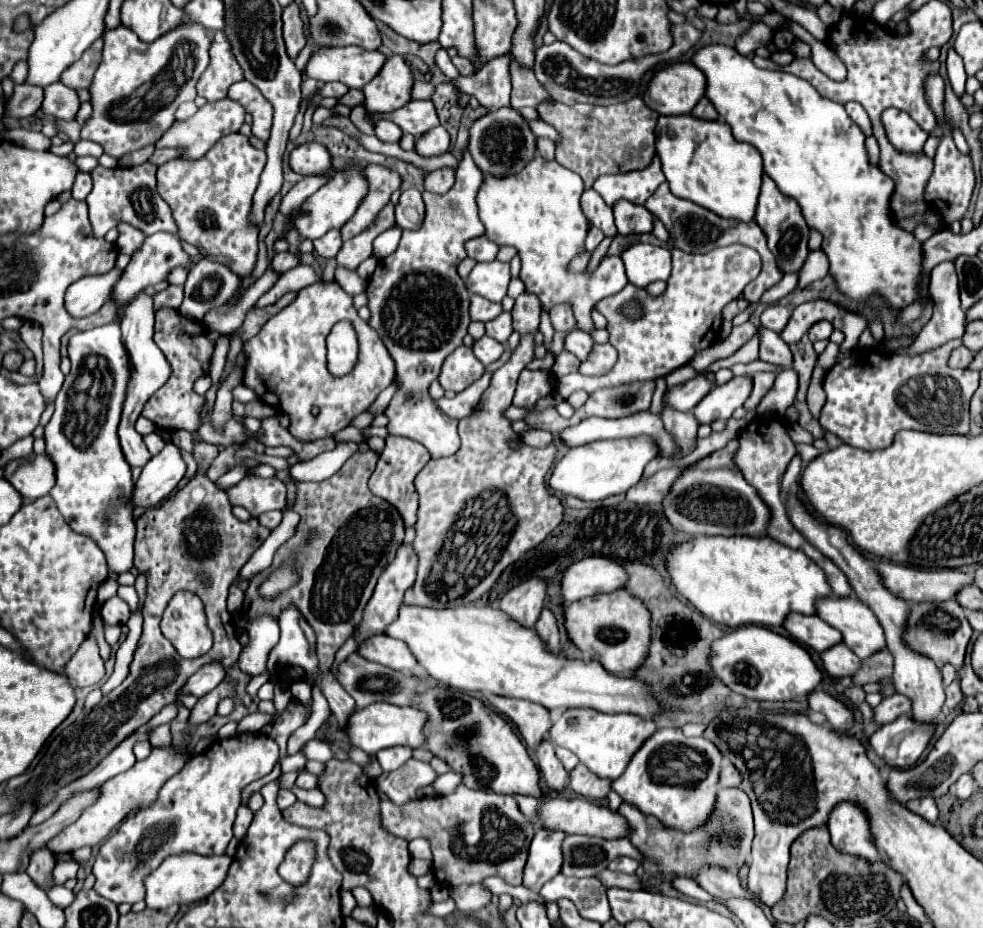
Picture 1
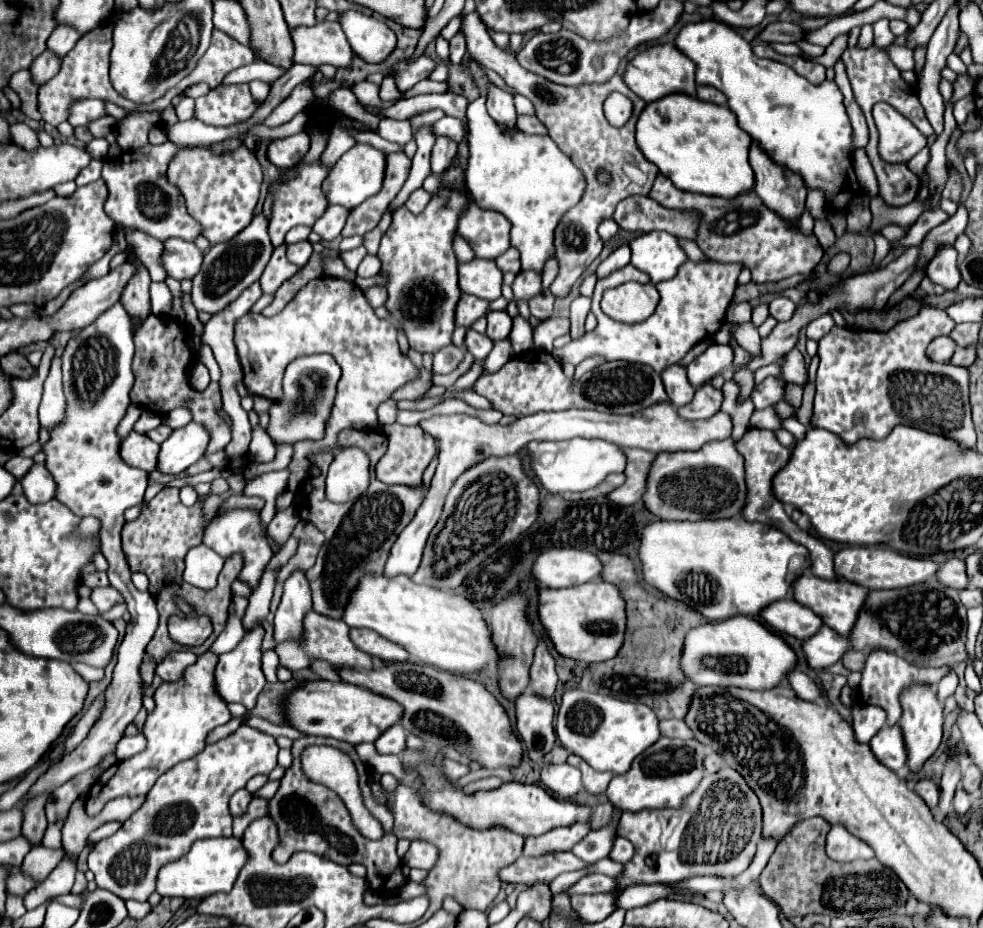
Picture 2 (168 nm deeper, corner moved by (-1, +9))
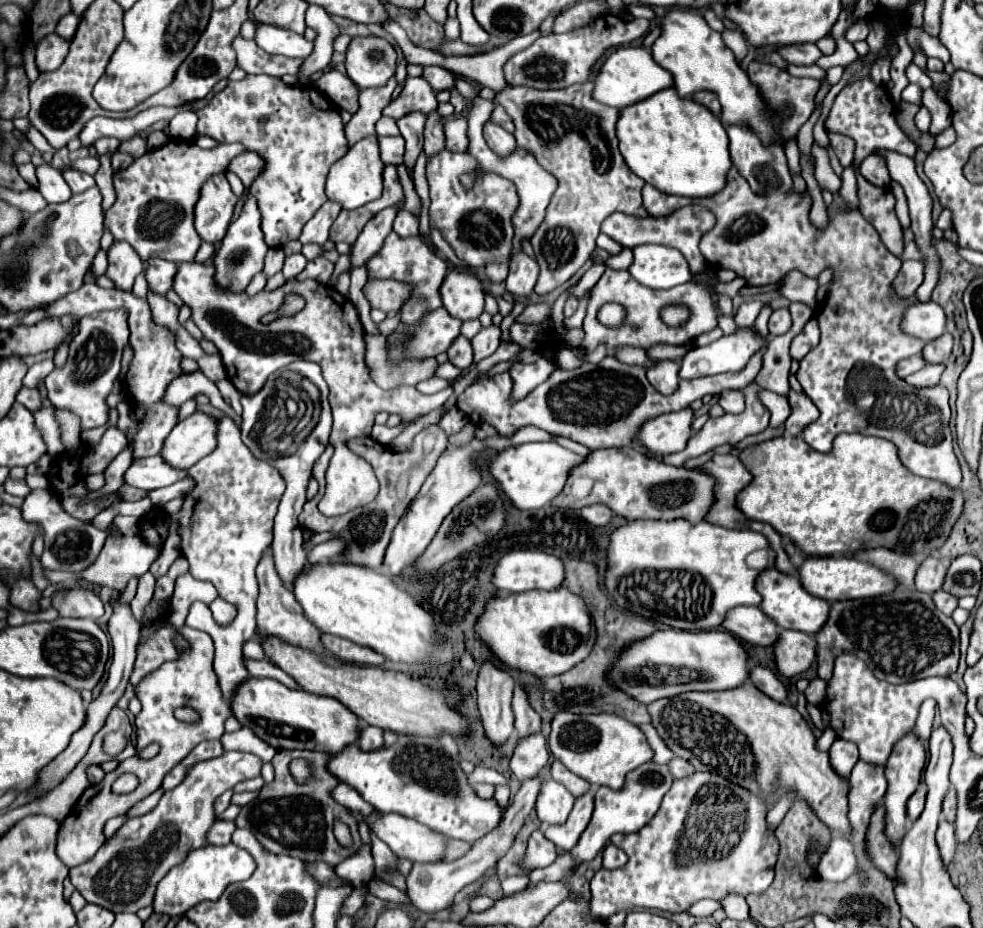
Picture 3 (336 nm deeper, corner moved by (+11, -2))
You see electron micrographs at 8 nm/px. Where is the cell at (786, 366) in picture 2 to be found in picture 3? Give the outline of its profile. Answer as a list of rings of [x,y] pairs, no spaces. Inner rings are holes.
[[[790,391],[788,395],[790,405],[792,405],[792,415],[784,423],[784,435],[802,435],[804,427],[814,423],[820,415],[816,405],[802,393]]]

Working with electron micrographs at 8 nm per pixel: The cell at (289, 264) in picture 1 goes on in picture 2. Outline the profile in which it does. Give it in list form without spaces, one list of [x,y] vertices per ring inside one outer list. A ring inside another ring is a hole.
[[[308,240],[286,246],[286,258],[296,266],[304,266],[310,260],[310,256],[312,256],[312,244]]]

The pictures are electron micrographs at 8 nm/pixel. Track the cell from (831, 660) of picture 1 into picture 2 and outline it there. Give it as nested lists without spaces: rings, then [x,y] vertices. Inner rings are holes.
[[[822,626],[818,634],[804,642],[804,654],[808,658],[810,668],[814,670],[824,670],[836,664],[838,660],[842,660],[848,648],[852,648],[852,644],[848,644],[848,638],[832,632],[832,628],[828,626]]]

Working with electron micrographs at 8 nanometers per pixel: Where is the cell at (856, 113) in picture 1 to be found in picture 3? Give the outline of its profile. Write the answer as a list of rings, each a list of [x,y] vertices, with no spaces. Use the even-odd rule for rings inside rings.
[[[830,133],[828,137],[830,137],[830,145],[832,145],[834,153],[838,155],[842,167],[852,165],[852,161],[854,161],[854,141],[844,137],[844,135],[836,135],[836,133]]]

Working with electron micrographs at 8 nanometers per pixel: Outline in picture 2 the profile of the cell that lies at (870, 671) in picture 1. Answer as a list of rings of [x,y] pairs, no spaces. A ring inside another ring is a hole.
[[[938,580],[898,590],[872,590],[850,640],[854,646],[842,658],[842,664],[850,672],[860,672],[864,660],[876,650],[894,652],[920,668],[952,666],[966,660],[966,608],[960,604],[958,592]]]

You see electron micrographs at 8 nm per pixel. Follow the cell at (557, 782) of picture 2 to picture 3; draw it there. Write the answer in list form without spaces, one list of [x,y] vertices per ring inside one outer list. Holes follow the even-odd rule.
[[[550,779],[540,789],[540,795],[536,799],[536,813],[542,823],[560,825],[568,819],[572,805],[574,805],[574,797],[568,793],[568,789],[558,781]]]

